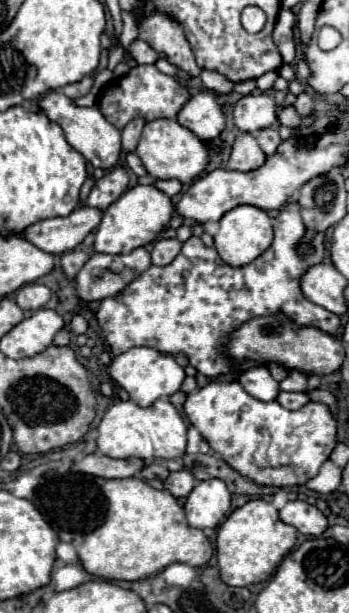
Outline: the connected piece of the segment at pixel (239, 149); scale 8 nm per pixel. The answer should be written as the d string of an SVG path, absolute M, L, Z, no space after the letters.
M241 134L235 138L233 148L231 148L231 158L229 158L231 170L239 170L239 172L257 170L265 164L265 160L267 160L267 156L259 148L255 136Z

